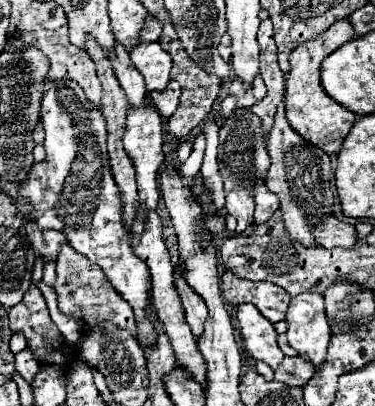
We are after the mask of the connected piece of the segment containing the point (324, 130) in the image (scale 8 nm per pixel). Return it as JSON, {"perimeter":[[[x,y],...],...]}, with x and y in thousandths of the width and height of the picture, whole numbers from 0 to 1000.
{"perimeter":[[[909,49],[909,54],[893,54],[867,84],[856,84],[856,94],[808,103],[803,113],[792,113],[792,123],[771,133],[771,187],[760,197],[760,222],[765,222],[760,286],[771,296],[771,310],[803,340],[813,340],[824,355],[856,365],[872,379],[904,374],[920,335],[931,330],[947,300],[947,286],[941,276],[931,276],[925,266],[915,266],[909,256],[899,256],[888,241],[867,232],[861,212],[851,207],[856,202],[851,163],[861,143],[872,143],[883,128],[893,128],[904,113],[915,113],[936,94],[941,94],[941,74],[931,74],[931,49]]]}

